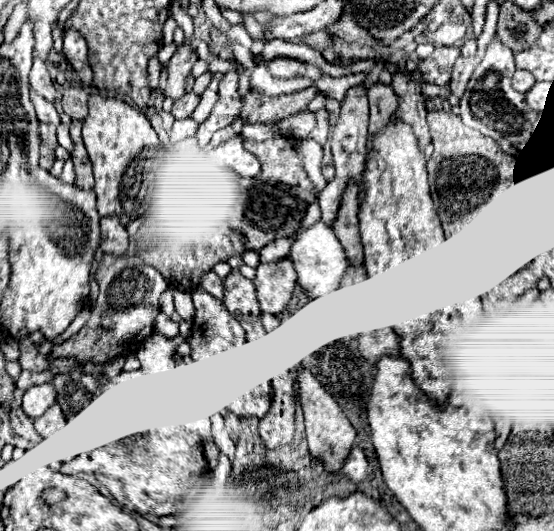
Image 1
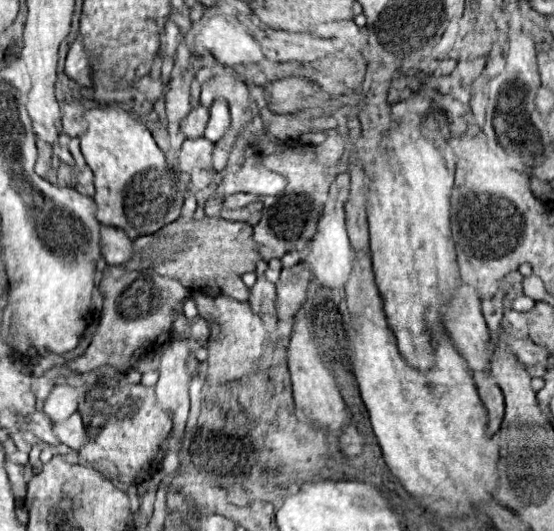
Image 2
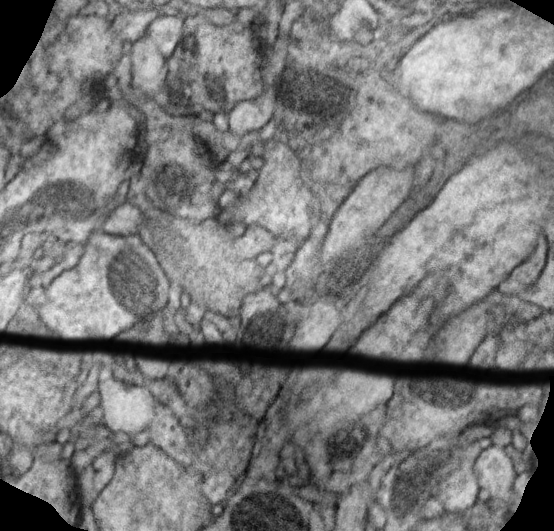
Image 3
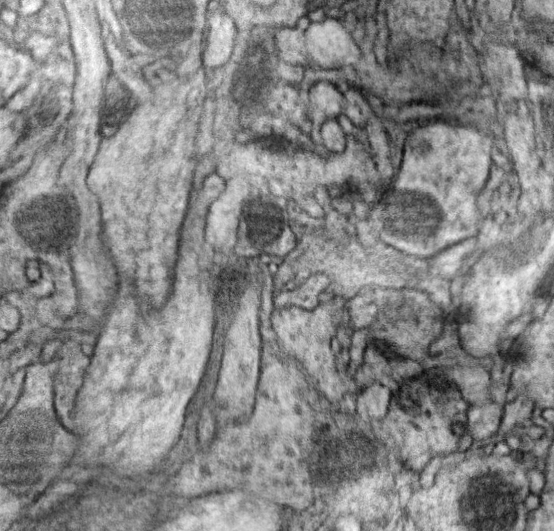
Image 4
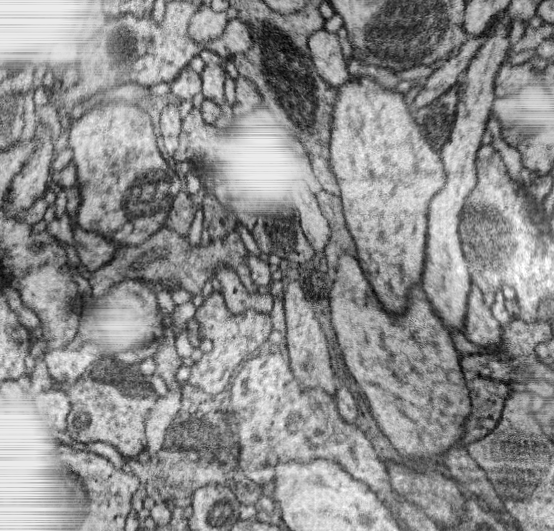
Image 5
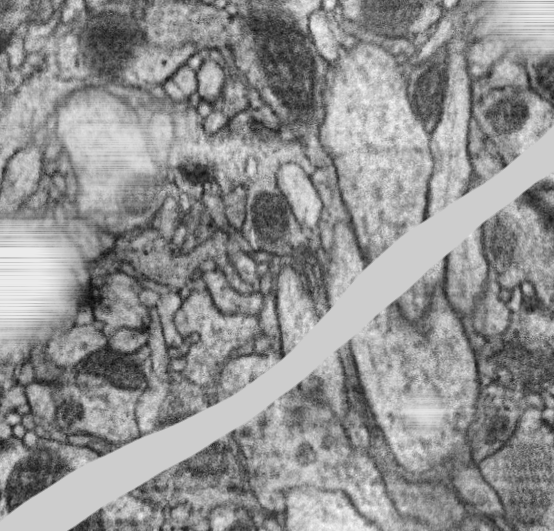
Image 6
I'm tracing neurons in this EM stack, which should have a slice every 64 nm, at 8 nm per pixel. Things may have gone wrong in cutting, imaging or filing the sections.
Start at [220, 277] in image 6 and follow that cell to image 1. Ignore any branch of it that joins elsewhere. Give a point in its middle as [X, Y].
[210, 283]

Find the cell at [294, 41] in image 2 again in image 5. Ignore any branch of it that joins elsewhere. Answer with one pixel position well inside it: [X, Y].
[122, 49]

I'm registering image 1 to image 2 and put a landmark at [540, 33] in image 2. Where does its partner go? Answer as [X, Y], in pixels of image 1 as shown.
[514, 25]

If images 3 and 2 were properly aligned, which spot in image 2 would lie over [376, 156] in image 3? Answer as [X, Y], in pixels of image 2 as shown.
[297, 422]

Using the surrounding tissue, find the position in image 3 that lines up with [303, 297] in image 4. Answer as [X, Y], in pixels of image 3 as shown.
[260, 239]

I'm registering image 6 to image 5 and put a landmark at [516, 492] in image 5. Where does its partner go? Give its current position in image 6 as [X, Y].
[527, 513]

